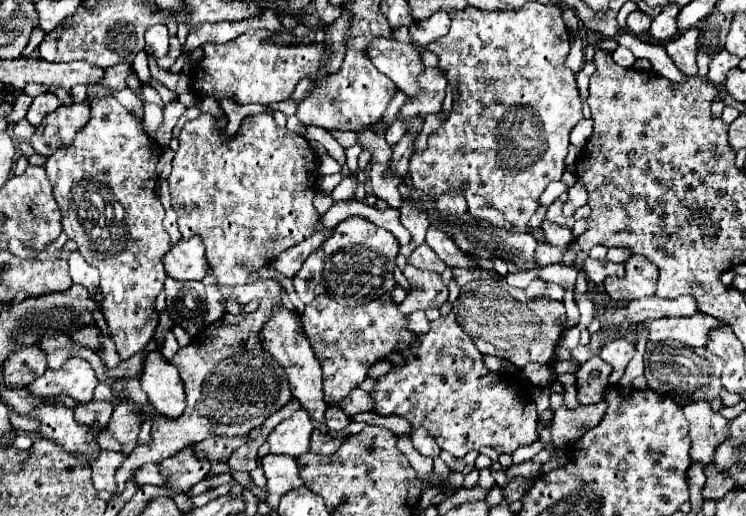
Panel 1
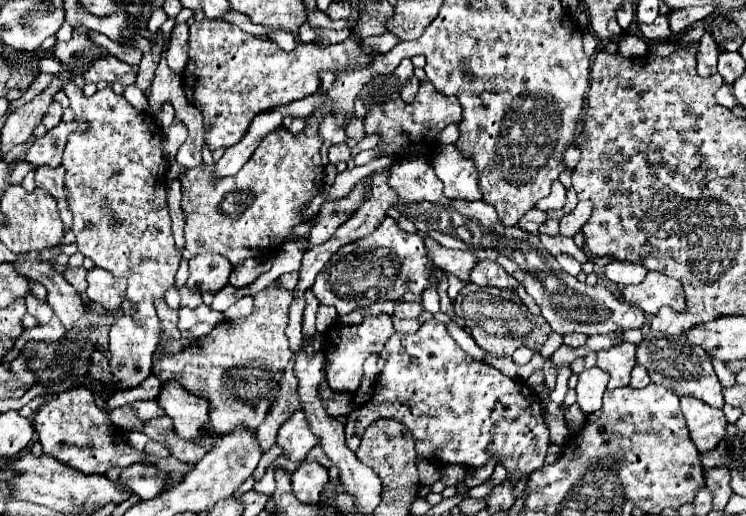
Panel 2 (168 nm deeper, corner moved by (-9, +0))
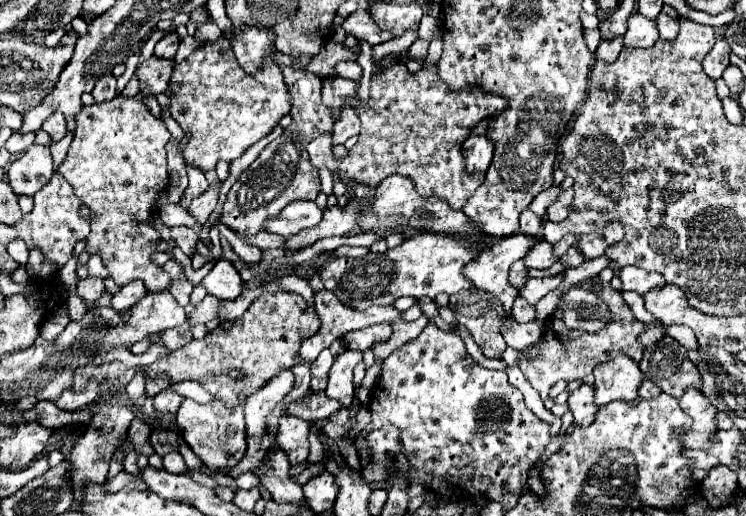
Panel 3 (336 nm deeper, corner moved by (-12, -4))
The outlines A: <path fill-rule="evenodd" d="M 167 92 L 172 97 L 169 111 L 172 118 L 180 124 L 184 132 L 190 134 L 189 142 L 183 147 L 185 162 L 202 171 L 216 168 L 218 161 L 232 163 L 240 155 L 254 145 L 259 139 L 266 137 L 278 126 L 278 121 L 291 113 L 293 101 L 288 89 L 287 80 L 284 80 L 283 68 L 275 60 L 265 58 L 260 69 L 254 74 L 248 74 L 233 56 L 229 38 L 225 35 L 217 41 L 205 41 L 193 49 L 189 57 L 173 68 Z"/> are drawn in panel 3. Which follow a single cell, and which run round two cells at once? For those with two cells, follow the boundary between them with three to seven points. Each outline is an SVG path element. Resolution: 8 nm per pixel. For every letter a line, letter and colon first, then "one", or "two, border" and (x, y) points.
A: one

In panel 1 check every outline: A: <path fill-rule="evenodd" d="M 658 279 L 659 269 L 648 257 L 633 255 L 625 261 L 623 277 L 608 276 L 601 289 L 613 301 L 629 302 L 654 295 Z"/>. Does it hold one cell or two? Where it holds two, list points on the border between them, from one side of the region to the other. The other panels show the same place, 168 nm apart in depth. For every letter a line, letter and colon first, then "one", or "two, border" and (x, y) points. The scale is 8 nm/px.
A: one

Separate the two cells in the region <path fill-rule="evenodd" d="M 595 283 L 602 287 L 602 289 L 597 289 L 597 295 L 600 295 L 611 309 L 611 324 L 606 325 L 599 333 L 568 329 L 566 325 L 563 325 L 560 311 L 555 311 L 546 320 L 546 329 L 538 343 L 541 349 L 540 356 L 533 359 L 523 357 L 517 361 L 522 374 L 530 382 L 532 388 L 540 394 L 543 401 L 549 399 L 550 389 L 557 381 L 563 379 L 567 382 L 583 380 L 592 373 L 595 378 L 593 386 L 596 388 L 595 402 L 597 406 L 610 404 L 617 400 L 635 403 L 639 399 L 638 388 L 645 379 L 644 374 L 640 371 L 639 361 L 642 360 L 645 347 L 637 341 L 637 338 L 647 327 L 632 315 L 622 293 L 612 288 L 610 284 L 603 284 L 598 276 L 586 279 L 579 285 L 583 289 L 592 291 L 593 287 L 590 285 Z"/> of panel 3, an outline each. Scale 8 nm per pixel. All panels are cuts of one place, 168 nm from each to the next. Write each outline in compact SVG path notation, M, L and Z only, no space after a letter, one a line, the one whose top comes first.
M598 276L593 279L586 279L582 283L579 283L579 285L583 289L592 291L593 287L590 285L595 283L599 287L602 287L602 289L597 289L597 295L600 295L605 304L608 305L608 308L611 309L611 324L606 325L599 333L568 329L566 325L563 325L560 311L555 311L546 320L546 329L538 343L541 349L540 356L533 359L523 357L517 361L520 370L522 370L522 374L530 382L532 388L540 394L540 398L543 401L549 399L550 389L552 389L552 386L557 381L563 379L567 382L572 382L577 379L583 380L583 378L593 373L597 365L609 361L618 355L631 357L636 363L642 360L645 347L637 341L637 338L647 327L632 315L633 313L626 304L626 301L624 301L622 293L612 288L610 284L603 284Z
M618 355L597 365L593 376L597 406L617 400L635 403L639 399L638 388L645 379L639 363L624 355Z

